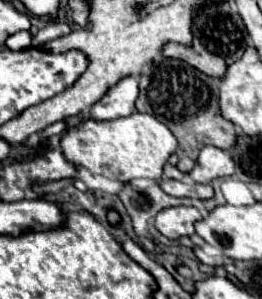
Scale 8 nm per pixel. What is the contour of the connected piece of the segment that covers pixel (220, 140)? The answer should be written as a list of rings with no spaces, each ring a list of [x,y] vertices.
[[[159,57],[151,65],[147,65],[141,73],[139,81],[139,99],[137,99],[137,111],[149,113],[155,119],[159,119],[163,125],[169,127],[169,131],[177,137],[177,169],[183,173],[189,173],[197,161],[199,151],[205,145],[213,145],[219,149],[233,149],[235,147],[235,125],[231,121],[223,119],[219,113],[219,81],[193,69],[191,65]]]

